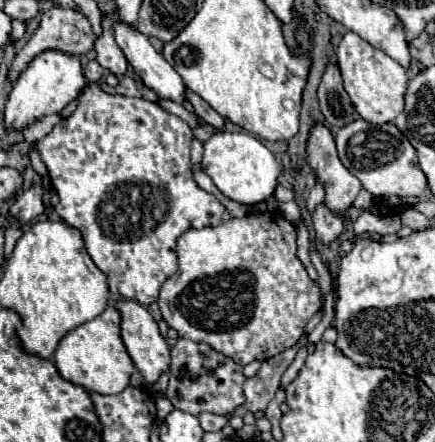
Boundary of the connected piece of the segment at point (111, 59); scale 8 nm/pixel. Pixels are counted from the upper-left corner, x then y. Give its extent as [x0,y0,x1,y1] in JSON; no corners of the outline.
[95,17,127,77]

